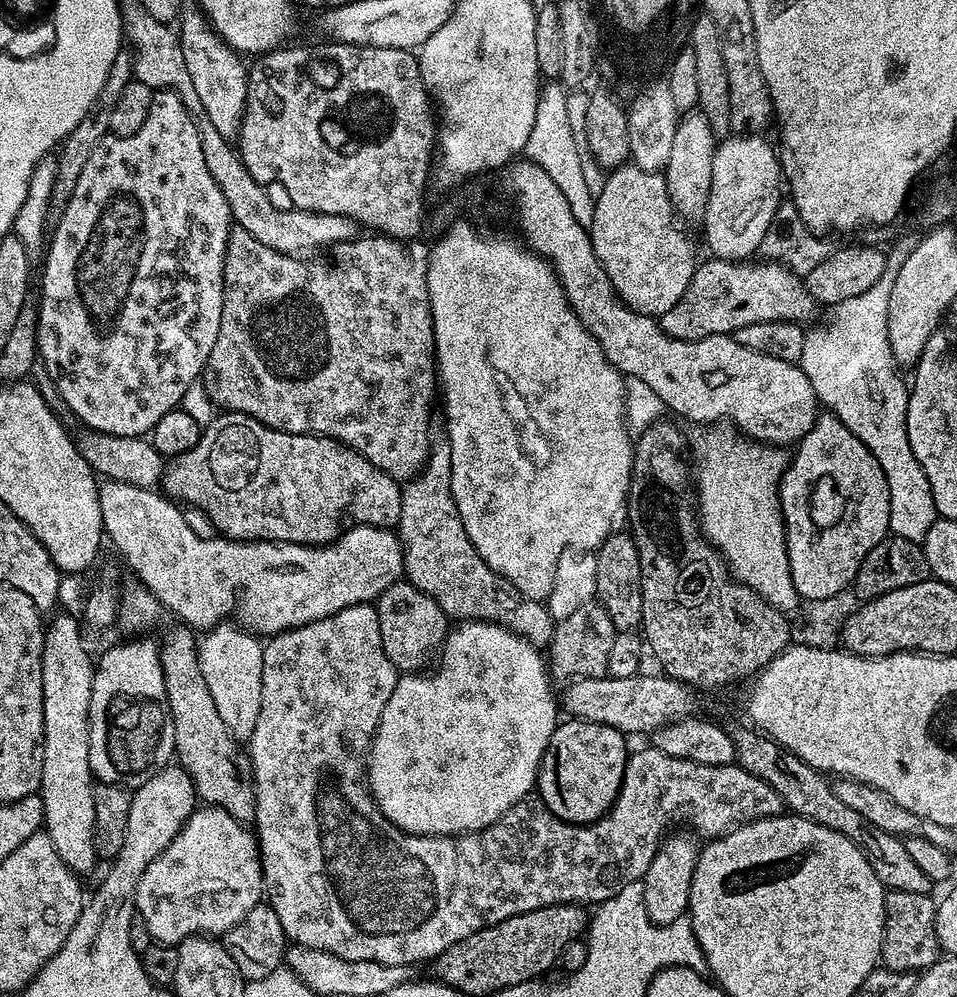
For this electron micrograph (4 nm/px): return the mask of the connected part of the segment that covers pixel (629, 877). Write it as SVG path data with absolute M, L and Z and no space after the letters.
M371 603L355 604L354 606L346 606L342 610L338 610L334 614L330 614L321 620L315 620L309 624L303 624L297 628L291 628L285 632L277 632L264 644L264 653L262 654L262 710L258 714L258 726L254 726L254 734L246 741L246 751L252 759L252 782L256 785L256 815L254 817L254 831L258 837L260 846L260 863L264 866L264 886L266 889L267 903L274 910L274 914L278 914L278 922L282 922L282 930L285 937L292 944L301 944L302 946L310 946L314 950L326 950L330 954L338 954L338 958L346 958L347 960L373 960L374 962L382 962L383 964L402 964L405 966L417 966L423 960L428 962L435 961L437 956L447 950L450 946L454 946L458 942L462 942L466 938L470 938L470 934L474 934L480 928L485 928L488 924L497 924L506 918L510 918L514 914L526 914L530 910L538 910L545 908L551 904L580 904L587 902L589 905L599 905L600 901L608 900L614 894L618 894L618 890L622 890L622 886L626 886L635 880L643 881L644 875L648 872L650 862L654 862L656 852L661 848L662 841L665 839L666 833L669 831L668 824L672 824L675 820L685 820L690 827L696 828L695 835L703 838L715 838L723 836L725 832L731 832L733 828L737 828L739 824L746 824L749 820L761 820L763 816L779 816L785 811L782 798L778 794L778 790L774 790L774 786L770 786L766 782L762 782L762 778L758 778L754 774L750 774L747 770L740 767L739 763L723 764L722 766L702 766L698 762L690 762L686 758L674 758L670 754L666 754L662 750L651 746L640 748L629 755L626 762L626 770L624 771L624 781L620 787L620 793L616 795L616 801L612 803L612 808L601 820L596 820L593 824L567 824L564 820L559 820L556 815L544 805L543 800L539 798L525 798L519 800L512 809L506 814L502 814L502 818L498 818L490 826L486 826L481 832L466 832L459 836L413 836L410 832L403 832L398 826L394 826L394 822L390 822L386 818L386 814L382 814L382 810L376 804L376 800L372 793L368 790L366 780L366 753L372 747L372 737L376 734L376 727L380 721L382 714L382 706L386 706L386 702L390 698L390 694L394 694L394 686L398 679L396 667L390 662L390 658L386 658L386 650L382 650L382 630L378 622L378 614L375 607Z

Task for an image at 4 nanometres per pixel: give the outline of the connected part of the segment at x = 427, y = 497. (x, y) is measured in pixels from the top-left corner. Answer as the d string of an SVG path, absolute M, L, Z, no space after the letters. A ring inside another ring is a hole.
M436 441L429 447L428 460L421 468L421 473L407 481L402 492L402 509L396 532L404 552L404 573L407 581L434 598L449 619L463 622L465 620L490 620L500 624L514 633L527 638L539 648L551 643L556 622L549 614L547 605L541 601L528 599L518 591L508 579L502 578L496 571L486 565L478 554L477 548L470 542L462 524L458 508L454 503L452 492L453 448L451 444Z

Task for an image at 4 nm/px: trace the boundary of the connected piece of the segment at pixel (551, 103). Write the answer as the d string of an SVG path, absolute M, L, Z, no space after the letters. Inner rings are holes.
M548 82L541 87L538 114L534 114L534 126L530 126L526 156L538 166L542 166L546 174L550 174L550 178L558 185L558 190L562 190L566 203L574 213L574 218L578 218L578 222L584 228L591 229L594 222L596 197L593 185L582 174L581 159L578 158L573 129L566 111L568 97L569 93L560 82Z

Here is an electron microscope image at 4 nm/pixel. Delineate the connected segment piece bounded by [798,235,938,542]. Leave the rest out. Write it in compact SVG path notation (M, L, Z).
M915 235L902 237L892 249L887 249L882 278L878 278L878 282L874 282L870 290L831 305L829 312L832 313L829 314L828 321L818 325L817 328L807 329L802 346L802 358L798 363L806 374L810 386L814 386L817 401L821 405L826 404L827 411L839 418L846 428L866 445L870 454L878 458L878 466L882 466L882 472L886 474L886 486L890 490L889 533L907 540L923 542L930 526L938 519L938 513L934 506L934 494L930 490L930 482L918 458L914 458L914 450L910 450L910 442L906 434L906 410L910 388L906 380L900 377L901 369L890 350L888 337L890 290L894 290L894 278L898 278L898 270L902 270L902 262L906 262L916 242Z

